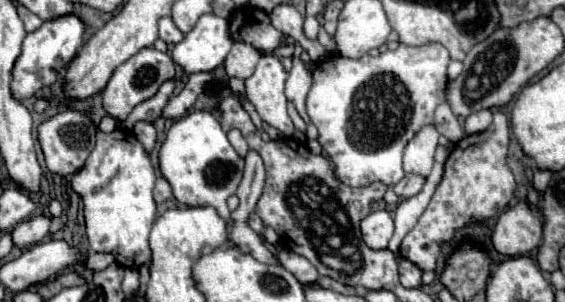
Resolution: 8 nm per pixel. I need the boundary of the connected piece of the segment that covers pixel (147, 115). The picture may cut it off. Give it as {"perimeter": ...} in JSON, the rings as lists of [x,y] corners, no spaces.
{"perimeter":[[[171,78],[171,80],[167,80],[167,82],[163,82],[163,84],[161,84],[161,88],[159,88],[159,92],[157,92],[155,96],[151,96],[149,100],[141,102],[139,106],[135,106],[135,110],[133,110],[133,112],[127,116],[127,120],[125,120],[125,128],[127,128],[127,130],[131,130],[131,128],[133,128],[133,124],[135,124],[135,122],[139,122],[139,120],[155,122],[155,120],[157,120],[157,116],[161,114],[163,106],[167,104],[167,100],[171,98],[173,90],[175,90],[175,80],[173,80],[173,78]]]}

